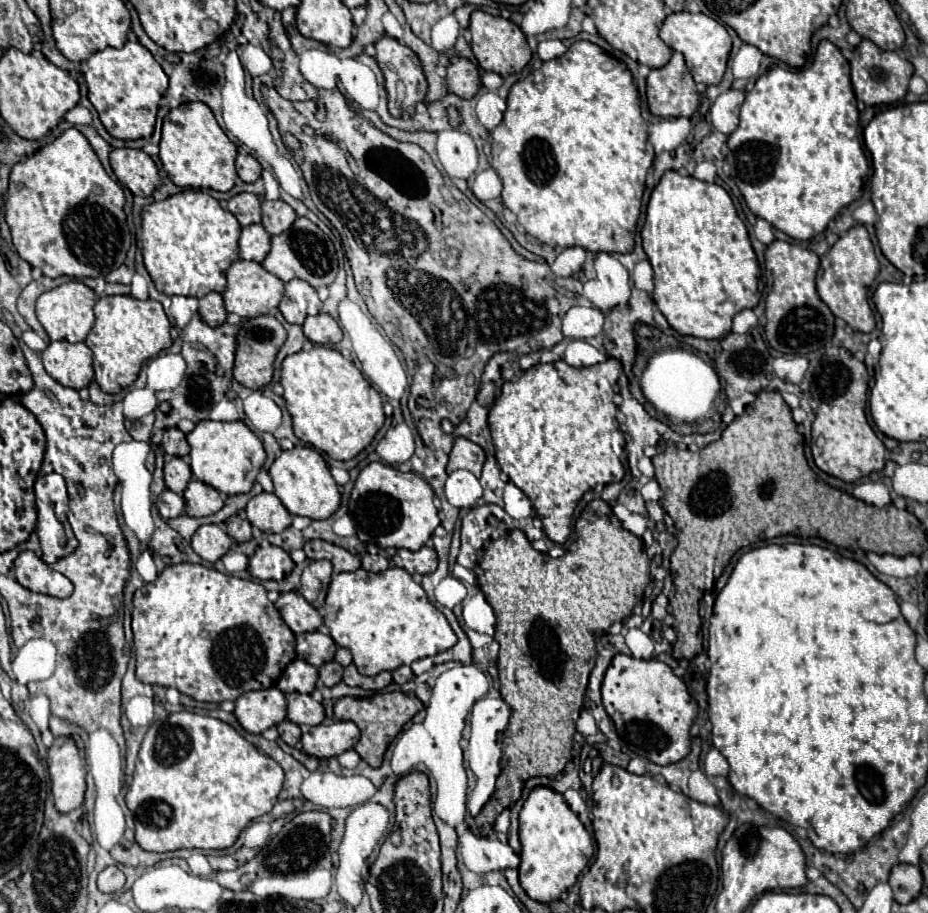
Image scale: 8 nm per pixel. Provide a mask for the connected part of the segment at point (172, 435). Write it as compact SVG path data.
M167 428L163 434L163 442L161 442L163 450L171 456L179 456L185 458L189 454L189 444L185 440L185 434L179 428Z

